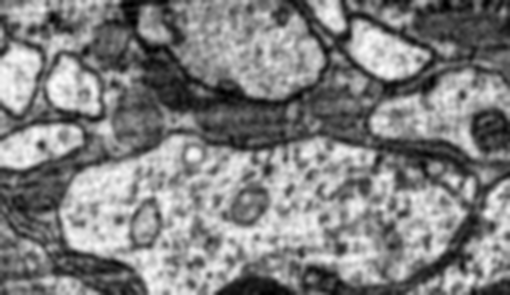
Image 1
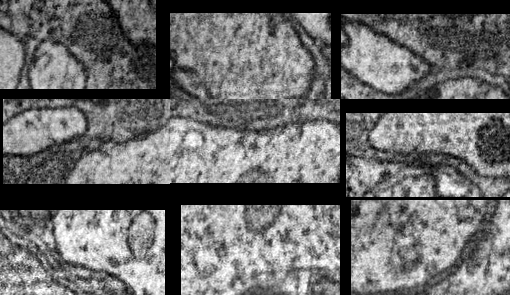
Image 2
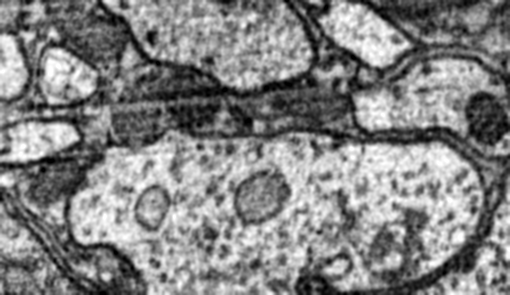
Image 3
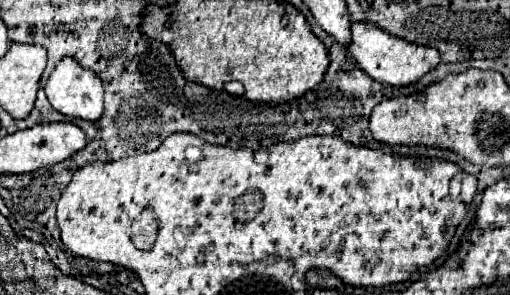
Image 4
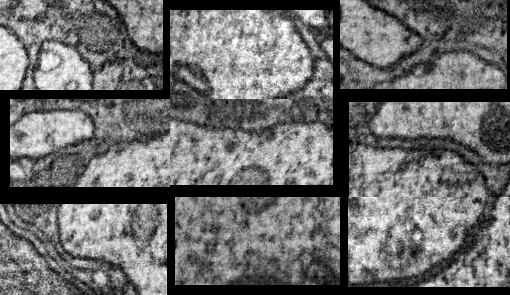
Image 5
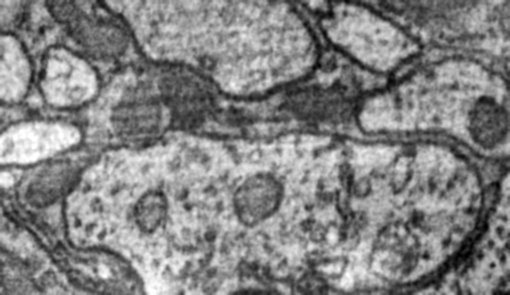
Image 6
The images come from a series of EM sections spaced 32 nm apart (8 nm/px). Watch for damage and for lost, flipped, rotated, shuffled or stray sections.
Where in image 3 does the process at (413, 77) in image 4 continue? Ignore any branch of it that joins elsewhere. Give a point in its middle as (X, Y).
(362, 32)

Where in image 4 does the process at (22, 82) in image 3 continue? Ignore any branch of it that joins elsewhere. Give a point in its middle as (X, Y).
(16, 83)

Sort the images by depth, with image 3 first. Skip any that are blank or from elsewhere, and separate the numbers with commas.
3, 6, 5, 2, 1, 4

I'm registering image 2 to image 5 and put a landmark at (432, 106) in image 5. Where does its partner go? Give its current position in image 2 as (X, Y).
(428, 117)

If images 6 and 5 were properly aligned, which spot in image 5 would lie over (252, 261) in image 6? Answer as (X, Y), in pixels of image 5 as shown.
(257, 250)

